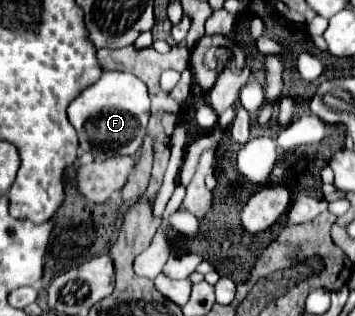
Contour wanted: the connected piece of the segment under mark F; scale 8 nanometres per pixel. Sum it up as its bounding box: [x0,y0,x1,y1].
[67,72,149,160]

